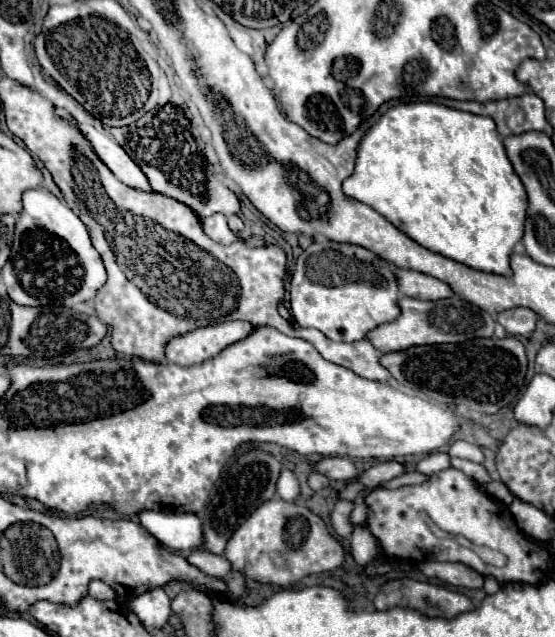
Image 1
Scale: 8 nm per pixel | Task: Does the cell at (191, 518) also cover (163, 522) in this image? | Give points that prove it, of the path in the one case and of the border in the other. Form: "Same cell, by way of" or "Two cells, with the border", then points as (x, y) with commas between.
Same cell, by way of (177, 523)

